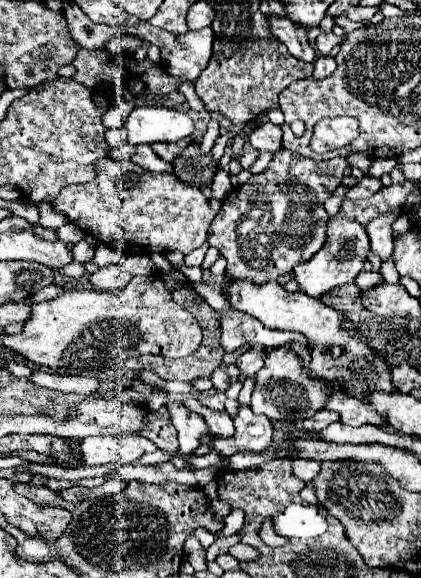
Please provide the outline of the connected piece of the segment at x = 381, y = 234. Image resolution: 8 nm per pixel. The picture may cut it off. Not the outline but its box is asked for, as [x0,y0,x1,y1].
[365,215,397,259]

